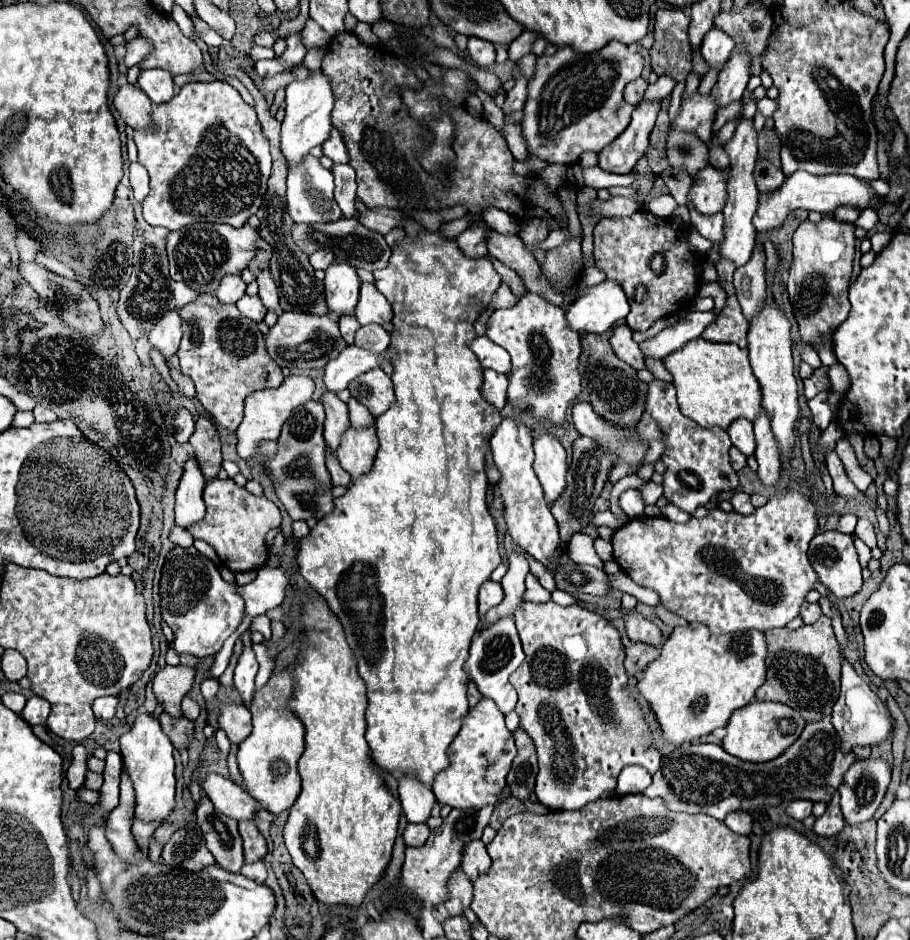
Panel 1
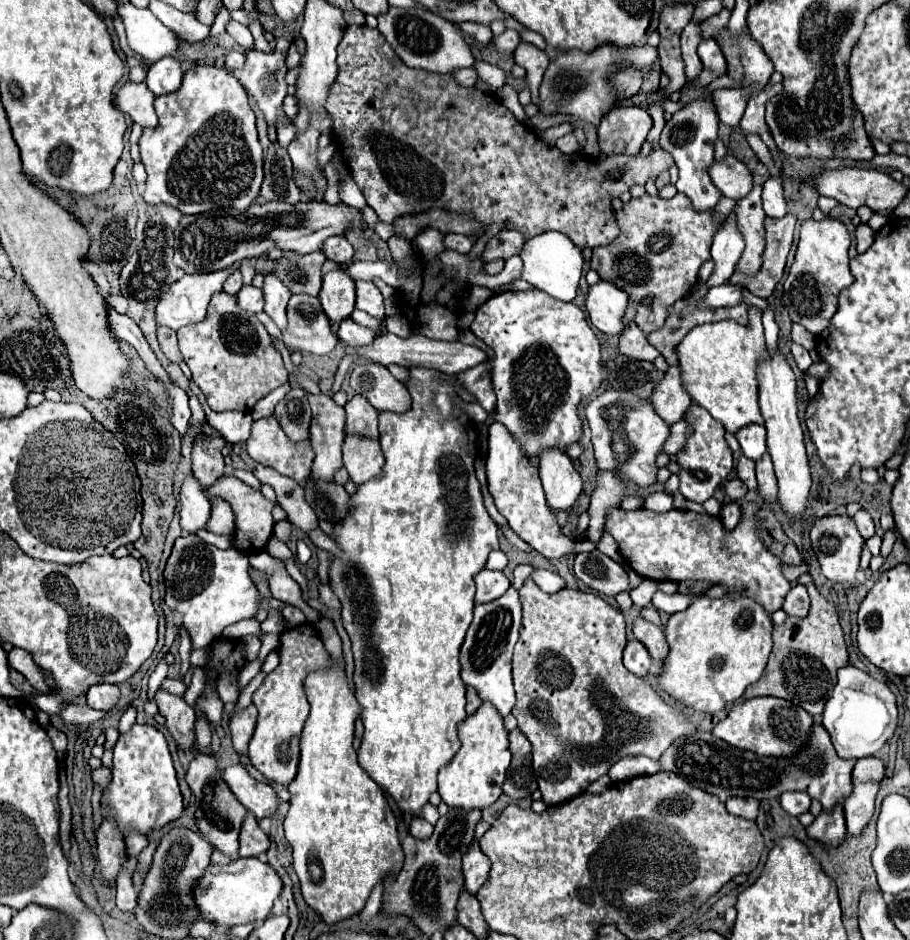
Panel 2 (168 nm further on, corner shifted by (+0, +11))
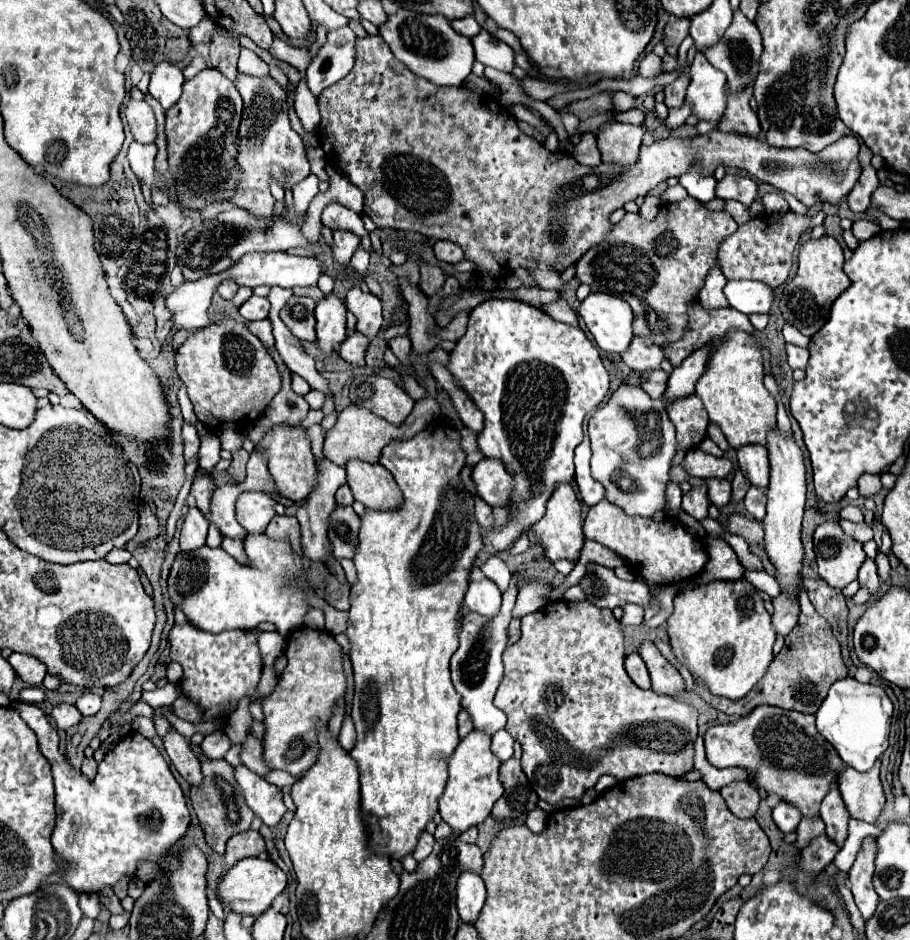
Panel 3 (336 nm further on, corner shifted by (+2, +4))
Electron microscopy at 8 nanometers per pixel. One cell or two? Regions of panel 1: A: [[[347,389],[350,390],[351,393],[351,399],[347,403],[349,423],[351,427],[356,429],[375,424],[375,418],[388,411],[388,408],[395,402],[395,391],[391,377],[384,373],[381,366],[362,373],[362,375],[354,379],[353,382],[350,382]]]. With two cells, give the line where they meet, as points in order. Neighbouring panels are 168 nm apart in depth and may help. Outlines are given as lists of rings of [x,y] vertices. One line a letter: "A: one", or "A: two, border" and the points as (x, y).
A: two, border (351, 398), (356, 398), (374, 418)

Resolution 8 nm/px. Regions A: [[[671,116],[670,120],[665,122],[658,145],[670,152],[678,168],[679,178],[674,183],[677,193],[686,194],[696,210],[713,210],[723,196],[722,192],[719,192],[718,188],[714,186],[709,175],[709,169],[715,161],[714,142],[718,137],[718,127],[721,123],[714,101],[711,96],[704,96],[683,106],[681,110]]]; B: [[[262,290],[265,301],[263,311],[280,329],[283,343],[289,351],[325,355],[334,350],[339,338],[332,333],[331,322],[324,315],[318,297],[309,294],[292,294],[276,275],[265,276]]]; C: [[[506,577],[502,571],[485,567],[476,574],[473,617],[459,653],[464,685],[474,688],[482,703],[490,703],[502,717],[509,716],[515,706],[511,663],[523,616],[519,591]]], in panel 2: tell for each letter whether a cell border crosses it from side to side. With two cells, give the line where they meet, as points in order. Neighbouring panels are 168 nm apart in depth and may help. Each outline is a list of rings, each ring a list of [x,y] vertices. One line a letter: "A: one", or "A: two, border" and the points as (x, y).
A: one
B: two, border (293, 294), (286, 304), (287, 323), (285, 329), (281, 331)
C: two, border (510, 584), (504, 593), (497, 598), (475, 605)

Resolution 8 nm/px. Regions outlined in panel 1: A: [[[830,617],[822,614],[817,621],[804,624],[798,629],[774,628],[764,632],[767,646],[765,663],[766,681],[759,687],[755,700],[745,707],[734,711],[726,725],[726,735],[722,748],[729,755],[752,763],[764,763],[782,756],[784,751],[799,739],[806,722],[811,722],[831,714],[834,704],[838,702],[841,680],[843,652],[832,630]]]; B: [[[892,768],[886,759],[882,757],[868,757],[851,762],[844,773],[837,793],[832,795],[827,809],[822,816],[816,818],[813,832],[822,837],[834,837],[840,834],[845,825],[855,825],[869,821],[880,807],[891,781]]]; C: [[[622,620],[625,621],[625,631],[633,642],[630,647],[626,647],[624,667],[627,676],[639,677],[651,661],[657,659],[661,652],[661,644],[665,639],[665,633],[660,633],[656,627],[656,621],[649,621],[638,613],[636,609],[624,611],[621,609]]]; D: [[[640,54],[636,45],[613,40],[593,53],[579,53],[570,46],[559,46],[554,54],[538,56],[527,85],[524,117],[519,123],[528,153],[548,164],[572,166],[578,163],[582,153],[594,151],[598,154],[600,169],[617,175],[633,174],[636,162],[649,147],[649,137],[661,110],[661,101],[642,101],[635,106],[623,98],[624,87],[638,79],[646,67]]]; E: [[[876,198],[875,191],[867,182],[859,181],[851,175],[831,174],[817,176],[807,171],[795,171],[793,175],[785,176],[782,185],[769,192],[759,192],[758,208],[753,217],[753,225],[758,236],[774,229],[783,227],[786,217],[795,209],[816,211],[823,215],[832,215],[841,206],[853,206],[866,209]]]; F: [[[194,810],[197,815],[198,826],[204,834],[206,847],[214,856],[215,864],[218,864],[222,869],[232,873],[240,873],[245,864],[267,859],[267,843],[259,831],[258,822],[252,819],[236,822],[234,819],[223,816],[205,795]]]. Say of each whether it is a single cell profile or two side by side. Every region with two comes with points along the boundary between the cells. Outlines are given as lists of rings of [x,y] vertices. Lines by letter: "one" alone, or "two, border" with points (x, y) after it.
A: two, border (755, 700), (778, 700), (783, 702), (792, 706), (806, 721)
B: two, border (837, 792), (839, 795), (839, 806), (847, 823)
C: two, border (633, 642), (643, 641), (660, 648)
D: two, border (635, 106), (631, 112), (630, 122), (623, 131), (597, 153)
E: one
F: two, border (238, 822), (237, 829), (242, 840), (245, 863)

